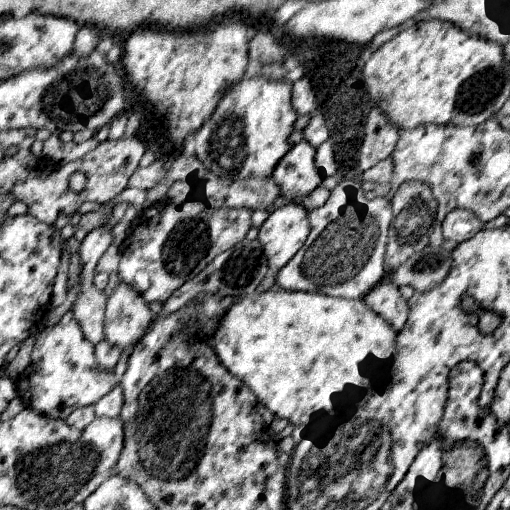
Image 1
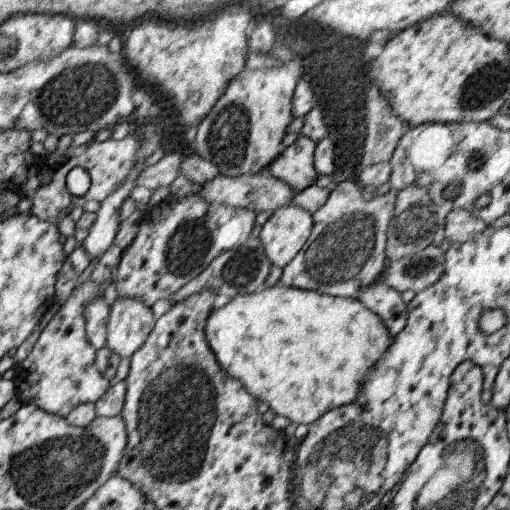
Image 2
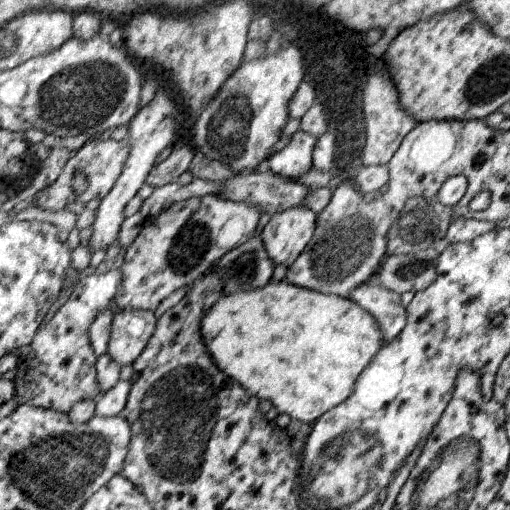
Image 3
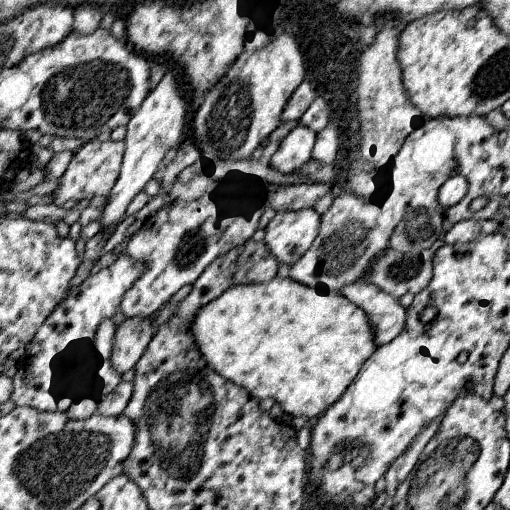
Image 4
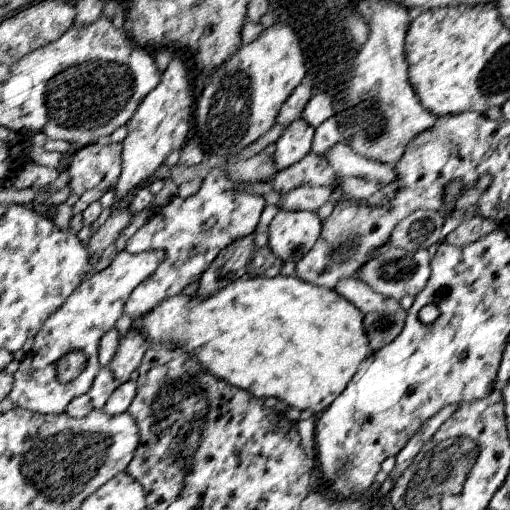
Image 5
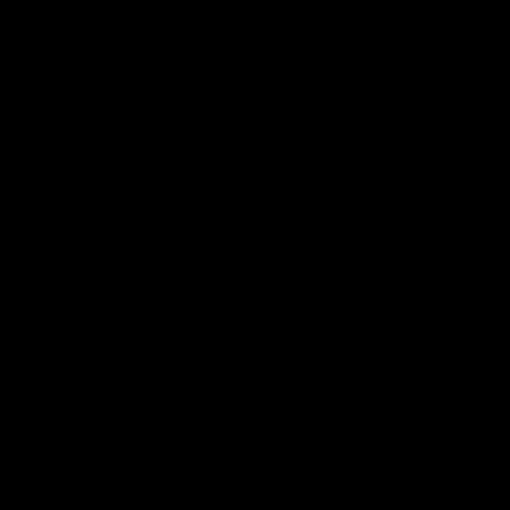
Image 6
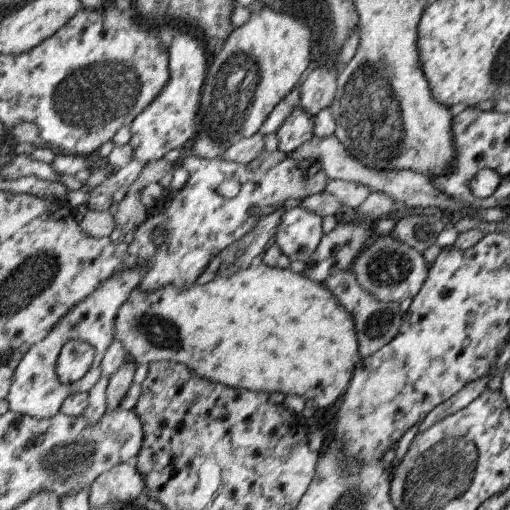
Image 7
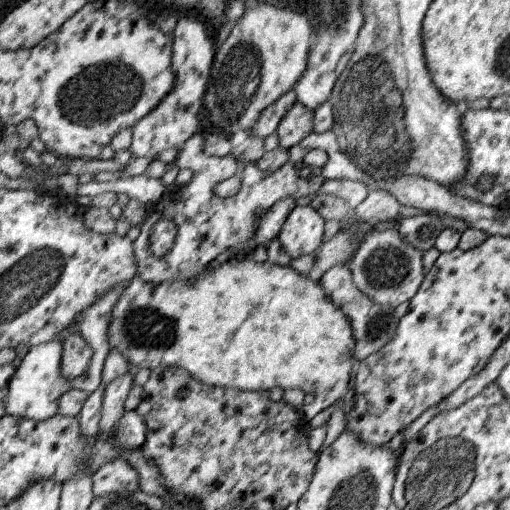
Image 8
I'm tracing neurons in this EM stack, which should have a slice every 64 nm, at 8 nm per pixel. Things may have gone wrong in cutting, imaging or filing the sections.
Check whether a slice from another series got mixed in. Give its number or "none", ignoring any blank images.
none

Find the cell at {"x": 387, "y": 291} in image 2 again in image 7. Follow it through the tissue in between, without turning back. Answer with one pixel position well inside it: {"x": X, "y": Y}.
{"x": 376, "y": 323}

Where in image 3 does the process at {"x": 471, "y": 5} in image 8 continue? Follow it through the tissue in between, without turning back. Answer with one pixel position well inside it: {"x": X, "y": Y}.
{"x": 449, "y": 67}

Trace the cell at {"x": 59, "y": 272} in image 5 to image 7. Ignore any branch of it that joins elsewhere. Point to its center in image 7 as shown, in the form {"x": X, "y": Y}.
{"x": 20, "y": 264}

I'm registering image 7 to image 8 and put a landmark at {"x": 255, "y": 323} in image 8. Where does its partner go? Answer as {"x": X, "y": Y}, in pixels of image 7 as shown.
{"x": 255, "y": 323}

